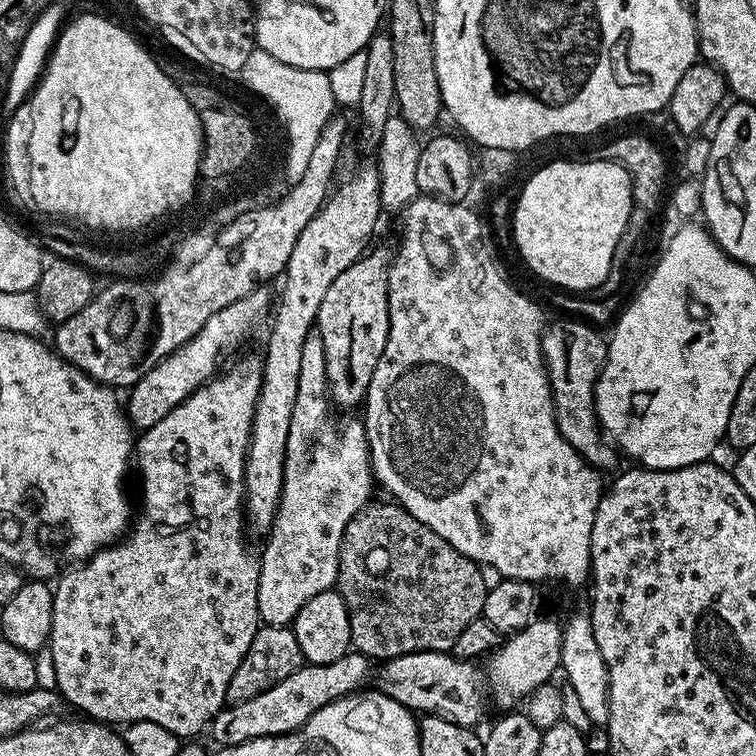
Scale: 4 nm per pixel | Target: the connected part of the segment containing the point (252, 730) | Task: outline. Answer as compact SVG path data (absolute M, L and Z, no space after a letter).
M350 650L338 662L329 664L305 663L297 672L290 674L290 678L282 678L278 686L270 686L258 698L250 698L250 702L233 704L221 708L220 713L212 719L210 733L217 740L217 745L229 748L238 746L242 742L257 740L263 736L285 736L287 732L295 732L306 723L309 718L322 706L343 696L351 696L363 689L369 683L369 657L361 652Z

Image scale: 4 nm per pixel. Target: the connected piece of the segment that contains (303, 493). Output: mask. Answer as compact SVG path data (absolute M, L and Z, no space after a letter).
M312 331L306 334L306 346L302 346L302 370L298 378L298 398L294 402L294 414L290 418L290 434L286 438L286 462L284 463L284 485L280 495L280 509L276 511L276 517L272 523L271 532L267 533L264 544L264 553L259 553L258 563L260 565L260 585L258 586L258 610L260 611L261 621L268 626L288 626L295 620L298 610L314 598L314 594L322 594L329 591L335 585L338 566L340 565L340 547L342 538L348 523L354 518L373 499L372 484L374 488L374 477L372 474L372 457L368 454L368 435L364 433L364 425L359 419L352 420L345 428L339 428L336 420L332 417L333 401L330 399L328 382L324 378L324 367L326 366L326 350L322 346L320 333Z

